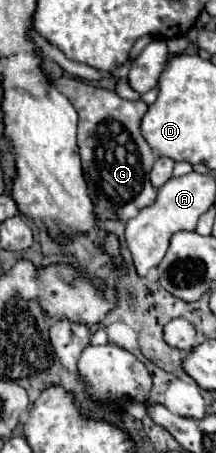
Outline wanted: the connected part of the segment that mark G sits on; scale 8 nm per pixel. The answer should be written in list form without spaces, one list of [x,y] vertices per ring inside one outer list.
[[[63,76],[51,80],[51,86],[65,94],[79,114],[77,146],[97,218],[127,222],[139,214],[141,208],[151,206],[157,198],[157,190],[151,186],[149,172],[157,154],[141,134],[141,118],[147,112],[147,104],[143,100],[123,100],[115,92],[93,88],[89,82],[77,78]]]

